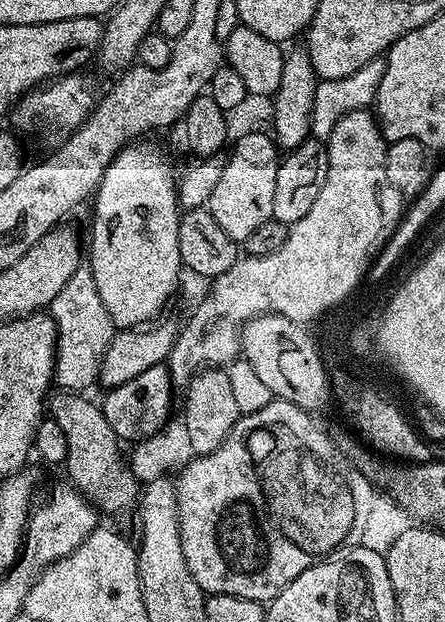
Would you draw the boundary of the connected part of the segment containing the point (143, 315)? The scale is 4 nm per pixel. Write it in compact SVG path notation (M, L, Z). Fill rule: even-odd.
M140 139L127 145L110 163L110 167L106 167L100 186L96 188L90 268L99 298L113 324L120 329L134 329L155 322L180 281L182 266L178 251L178 223L182 210L176 199L177 184L174 173L172 177L168 170L168 161L163 151L152 139Z

